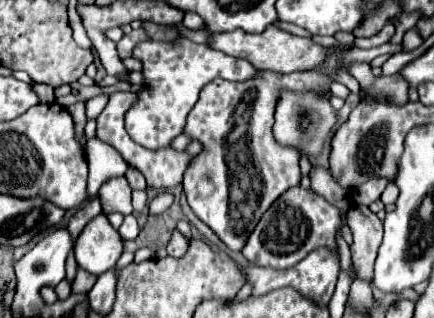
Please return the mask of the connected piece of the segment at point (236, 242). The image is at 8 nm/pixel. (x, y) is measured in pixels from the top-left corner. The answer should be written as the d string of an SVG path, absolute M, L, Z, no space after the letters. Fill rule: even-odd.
M323 66L319 72L293 72L293 74L277 74L277 72L261 72L259 78L247 80L247 82L227 82L227 80L211 80L199 94L197 104L187 116L185 132L203 144L203 152L195 156L191 166L185 172L183 178L183 192L187 196L187 202L193 210L193 214L205 222L231 250L241 250L245 246L247 236L257 226L263 212L289 188L299 186L301 182L301 170L299 170L299 152L293 148L279 146L273 140L273 114L275 114L275 102L279 98L279 88L293 88L293 90L307 90L307 88L319 88L327 90L329 80L327 66Z

